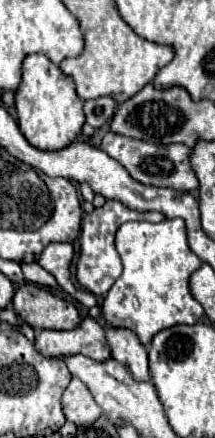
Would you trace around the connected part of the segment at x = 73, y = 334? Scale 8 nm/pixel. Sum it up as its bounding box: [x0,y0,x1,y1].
[34,318,110,360]

